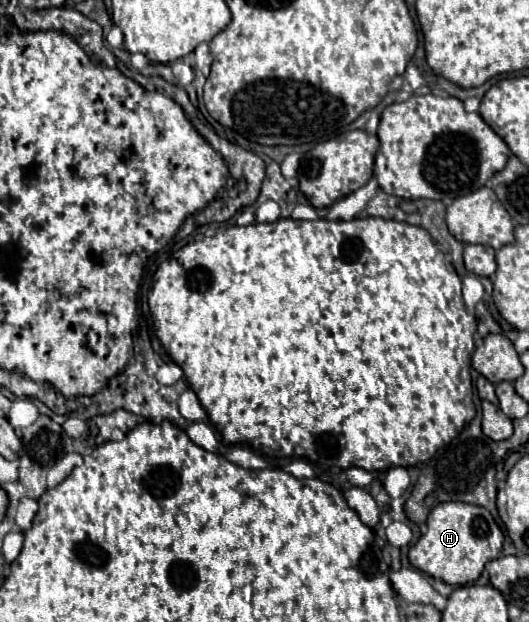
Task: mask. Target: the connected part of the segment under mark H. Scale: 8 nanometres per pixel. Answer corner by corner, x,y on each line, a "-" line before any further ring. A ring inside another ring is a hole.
443,502
435,506
427,516
427,532
409,550
409,562
413,568
439,578
451,586
465,586
475,582
483,566
501,554
503,532
495,524
493,516
483,506
465,502

